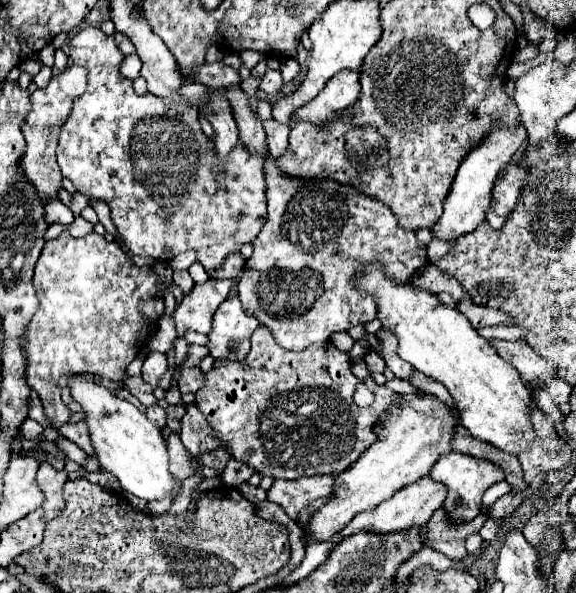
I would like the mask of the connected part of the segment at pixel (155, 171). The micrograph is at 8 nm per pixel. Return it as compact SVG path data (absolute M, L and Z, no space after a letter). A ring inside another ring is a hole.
M85 23L83 27L79 27L79 31L71 37L71 43L69 43L69 57L73 59L75 65L81 65L87 69L87 91L75 99L73 103L73 109L71 109L71 115L69 119L65 121L63 129L61 129L61 137L59 137L59 145L57 145L57 163L61 167L61 173L63 177L71 179L73 185L77 187L77 191L89 195L89 199L103 199L109 209L111 209L111 219L115 223L115 227L119 229L127 249L135 255L145 255L145 257L153 257L155 261L171 261L175 255L183 253L183 251L189 251L189 249L195 249L201 259L199 263L207 269L207 273L211 275L211 271L215 267L219 267L219 263L225 261L227 255L231 253L239 253L241 245L245 243L253 243L255 237L259 235L263 223L265 223L265 217L267 217L267 199L265 199L265 179L263 179L263 159L255 157L255 155L247 155L245 147L243 145L237 145L235 151L231 153L231 159L227 159L227 169L229 171L219 171L219 161L215 159L215 153L213 153L213 147L211 147L211 139L207 139L207 135L201 131L201 125L197 121L199 117L199 111L195 111L195 107L191 107L191 111L183 111L183 107L175 105L175 103L167 103L151 93L145 93L145 95L137 95L133 91L133 79L127 79L121 75L121 63L125 59L125 55L117 49L115 45L115 39L111 35L105 35L99 27L91 25L91 23Z

